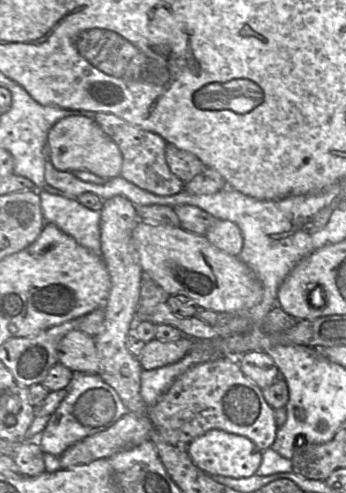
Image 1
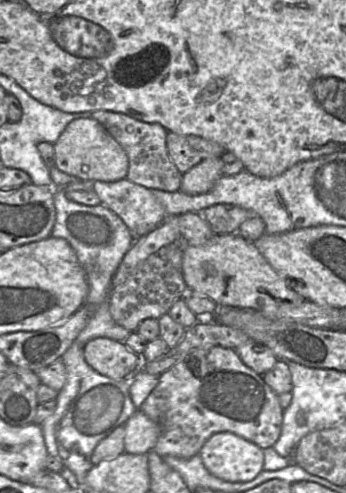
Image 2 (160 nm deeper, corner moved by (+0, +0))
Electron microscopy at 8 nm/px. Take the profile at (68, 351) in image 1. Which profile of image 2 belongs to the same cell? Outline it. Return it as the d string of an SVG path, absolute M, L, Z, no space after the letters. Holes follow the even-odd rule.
M95 338L90 340L84 347L84 358L96 372L114 380L128 380L142 367L143 359L129 350L124 342L109 338Z

